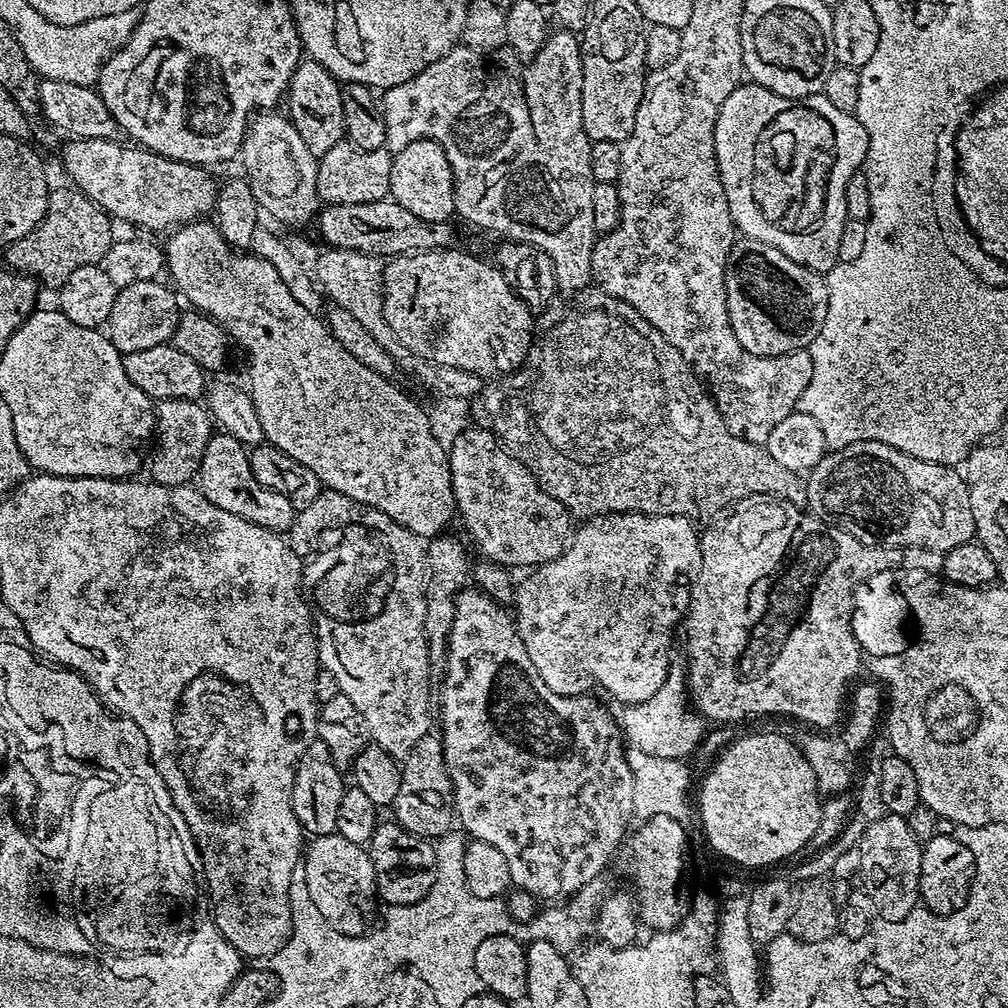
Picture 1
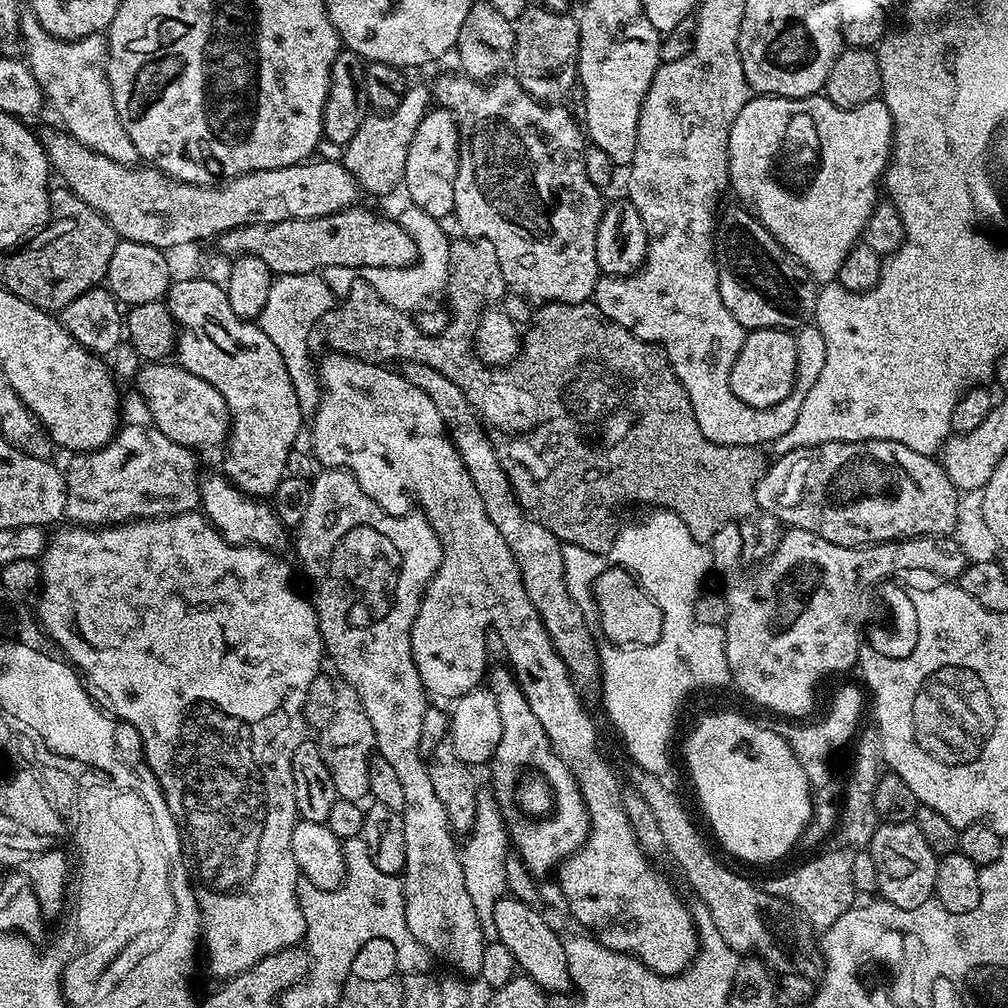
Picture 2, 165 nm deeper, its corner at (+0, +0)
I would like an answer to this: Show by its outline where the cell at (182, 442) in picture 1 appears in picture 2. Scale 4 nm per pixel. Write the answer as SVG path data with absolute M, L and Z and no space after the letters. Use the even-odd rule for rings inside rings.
M125 423L117 431L116 435L113 436L109 444L104 444L102 447L94 449L93 452L77 452L69 459L72 461L69 462L68 468L66 467L66 471L64 472L64 481L66 482L66 490L68 491L68 505L64 514L73 525L85 528L106 528L114 524L126 524L130 520L157 520L160 516L177 516L183 512L195 512L201 507L199 494L202 475L200 476L200 464L196 461L197 453L193 449L182 446L170 438L166 438L166 434L162 434L162 430L158 430L151 423L140 423Z

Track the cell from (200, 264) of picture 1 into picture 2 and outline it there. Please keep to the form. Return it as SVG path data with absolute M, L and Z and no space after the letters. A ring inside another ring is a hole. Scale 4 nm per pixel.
M329 351L327 355L318 364L323 392L320 405L310 417L311 454L324 468L343 468L361 482L369 482L375 476L393 476L416 499L415 507L430 522L444 551L436 575L432 577L436 584L429 583L424 591L418 618L414 618L412 627L414 666L418 666L425 692L433 701L455 702L467 692L481 687L484 655L488 656L490 652L487 636L490 629L498 634L503 655L508 655L512 663L510 671L524 691L534 718L538 718L550 750L576 779L588 811L588 837L584 845L567 856L558 868L560 892L573 918L602 946L615 952L627 952L660 976L679 976L692 965L698 951L692 909L687 903L684 905L675 886L658 869L652 868L653 861L642 850L634 826L630 826L630 818L626 818L620 780L596 741L596 726L580 701L583 700L581 693L576 691L570 670L566 670L566 662L562 662L558 650L554 650L550 634L546 634L546 626L538 610L534 610L534 602L526 598L526 586L522 586L518 562L514 554L510 554L510 546L506 546L494 522L486 518L486 506L482 506L482 497L474 482L470 482L466 466L448 437L448 427L442 422L442 414L438 414L434 402L421 396L418 386L413 386L399 371L380 372L379 363L357 360L355 356L345 356L342 352Z

